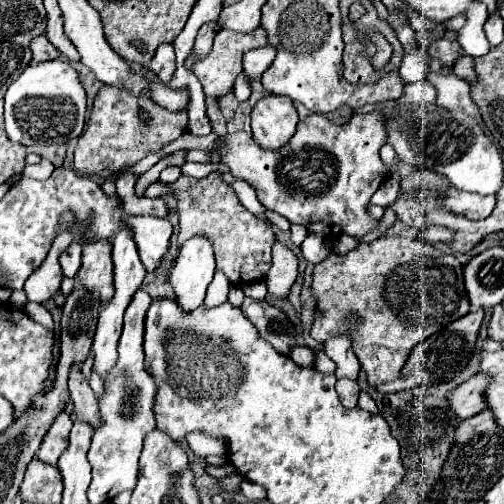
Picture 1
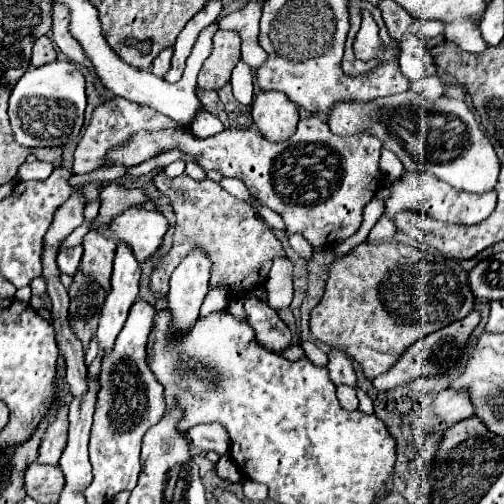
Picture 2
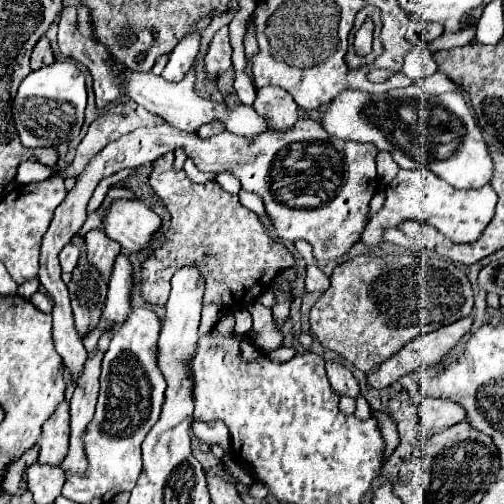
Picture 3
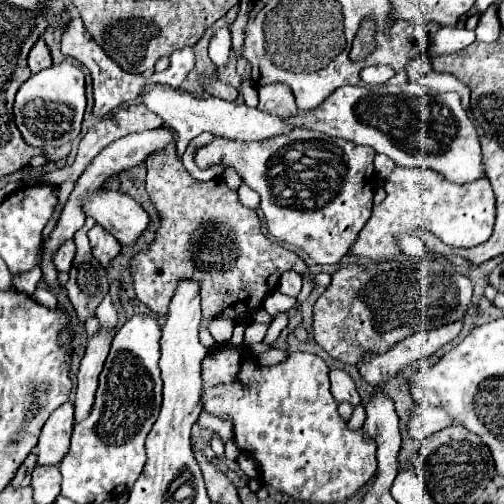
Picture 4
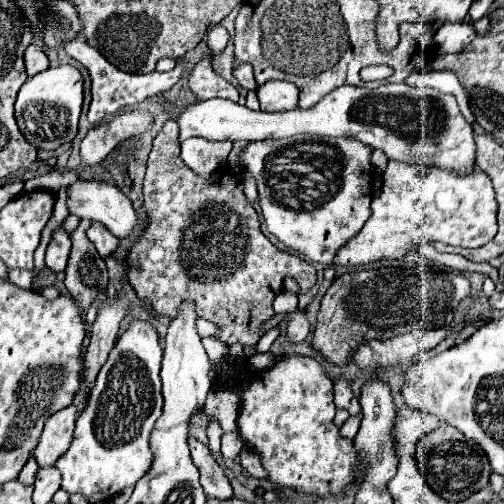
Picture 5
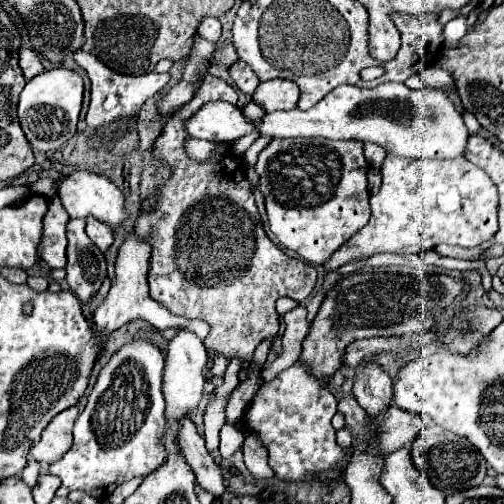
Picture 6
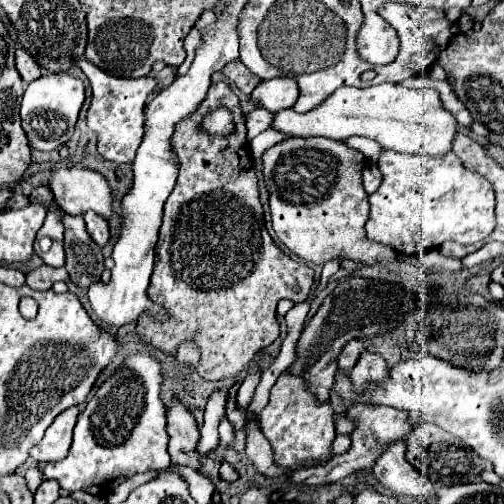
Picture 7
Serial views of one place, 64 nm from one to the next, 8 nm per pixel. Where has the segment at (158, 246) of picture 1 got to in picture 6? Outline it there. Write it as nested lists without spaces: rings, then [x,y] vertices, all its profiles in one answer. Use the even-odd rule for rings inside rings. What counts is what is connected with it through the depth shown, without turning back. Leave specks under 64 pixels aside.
[[[74,172],[60,182],[58,196],[62,200],[62,206],[70,214],[70,218],[94,216],[96,220],[110,224],[110,226],[120,226],[124,220],[128,220],[128,210],[124,206],[124,194],[106,176],[98,176],[92,172]]]

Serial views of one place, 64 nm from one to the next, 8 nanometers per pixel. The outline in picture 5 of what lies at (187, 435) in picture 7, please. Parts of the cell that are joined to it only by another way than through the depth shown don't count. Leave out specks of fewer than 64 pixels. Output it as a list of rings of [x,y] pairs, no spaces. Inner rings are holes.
[[[190,438],[188,444],[190,444],[192,460],[194,460],[196,468],[200,470],[200,484],[204,486],[206,496],[208,498],[216,498],[216,500],[234,498],[234,490],[232,490],[224,470],[212,458],[208,446],[204,446],[202,442],[198,442],[194,438]]]

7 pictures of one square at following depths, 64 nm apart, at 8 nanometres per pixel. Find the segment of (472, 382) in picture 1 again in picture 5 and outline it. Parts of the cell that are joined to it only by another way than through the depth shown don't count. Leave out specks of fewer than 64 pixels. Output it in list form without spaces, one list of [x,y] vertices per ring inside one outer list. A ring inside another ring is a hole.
[[[402,406],[396,410],[396,444],[402,446],[406,442],[418,444],[424,434],[436,430],[436,426],[442,426],[442,420],[438,416],[432,416],[428,412],[420,412],[416,408]]]

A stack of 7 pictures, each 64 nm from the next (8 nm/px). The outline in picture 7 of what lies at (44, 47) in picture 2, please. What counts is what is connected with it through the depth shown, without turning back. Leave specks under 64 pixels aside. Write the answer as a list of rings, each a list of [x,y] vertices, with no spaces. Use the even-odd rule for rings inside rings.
[[[24,48],[16,50],[16,68],[26,84],[42,76],[40,66],[36,66],[36,60],[32,60],[32,56],[28,56],[28,52],[24,52]]]

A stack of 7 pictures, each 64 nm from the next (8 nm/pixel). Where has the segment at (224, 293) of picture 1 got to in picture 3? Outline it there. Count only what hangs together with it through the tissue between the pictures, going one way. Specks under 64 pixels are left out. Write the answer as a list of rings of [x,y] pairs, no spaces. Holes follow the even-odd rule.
[[[216,302],[204,304],[204,308],[202,308],[202,322],[200,322],[200,334],[204,334],[208,328],[212,328],[212,324],[218,320],[220,310],[222,310],[222,306],[216,304]]]

